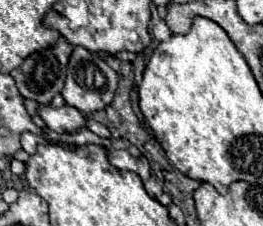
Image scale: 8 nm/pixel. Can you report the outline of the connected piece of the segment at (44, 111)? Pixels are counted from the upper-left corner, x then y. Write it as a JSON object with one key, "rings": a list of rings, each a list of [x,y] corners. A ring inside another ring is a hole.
{"rings":[[[40,104],[38,116],[54,132],[74,132],[76,128],[84,126],[84,114],[68,104],[62,104],[60,108],[52,108],[50,104]]]}

